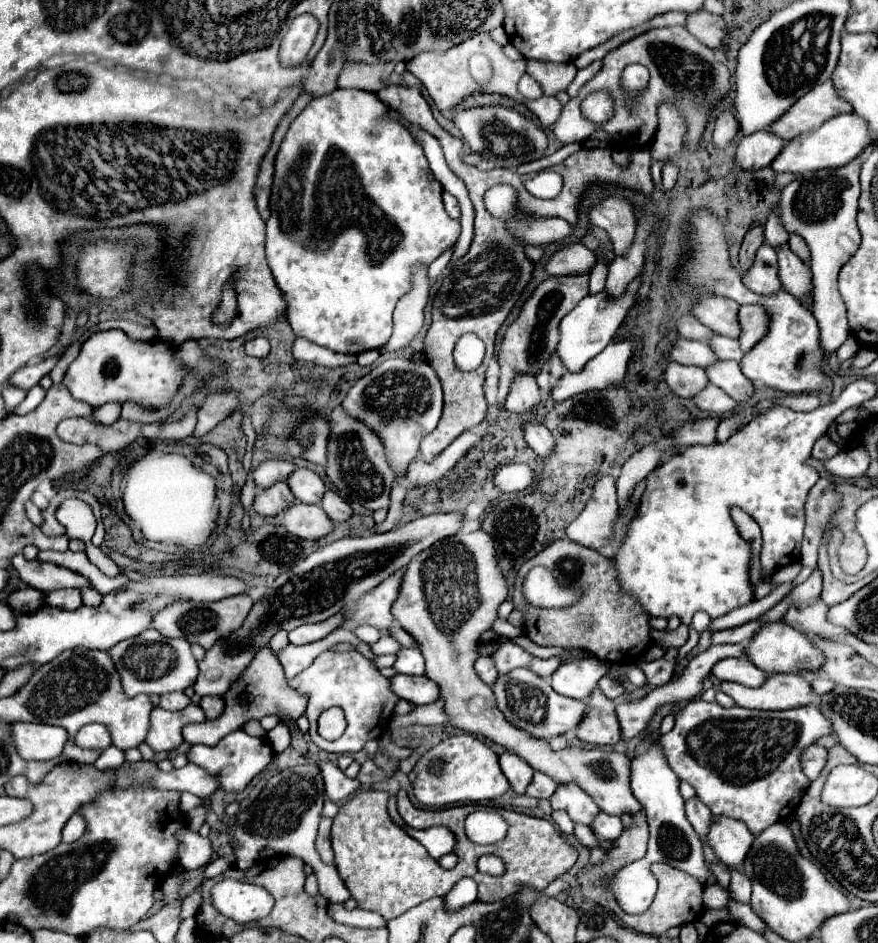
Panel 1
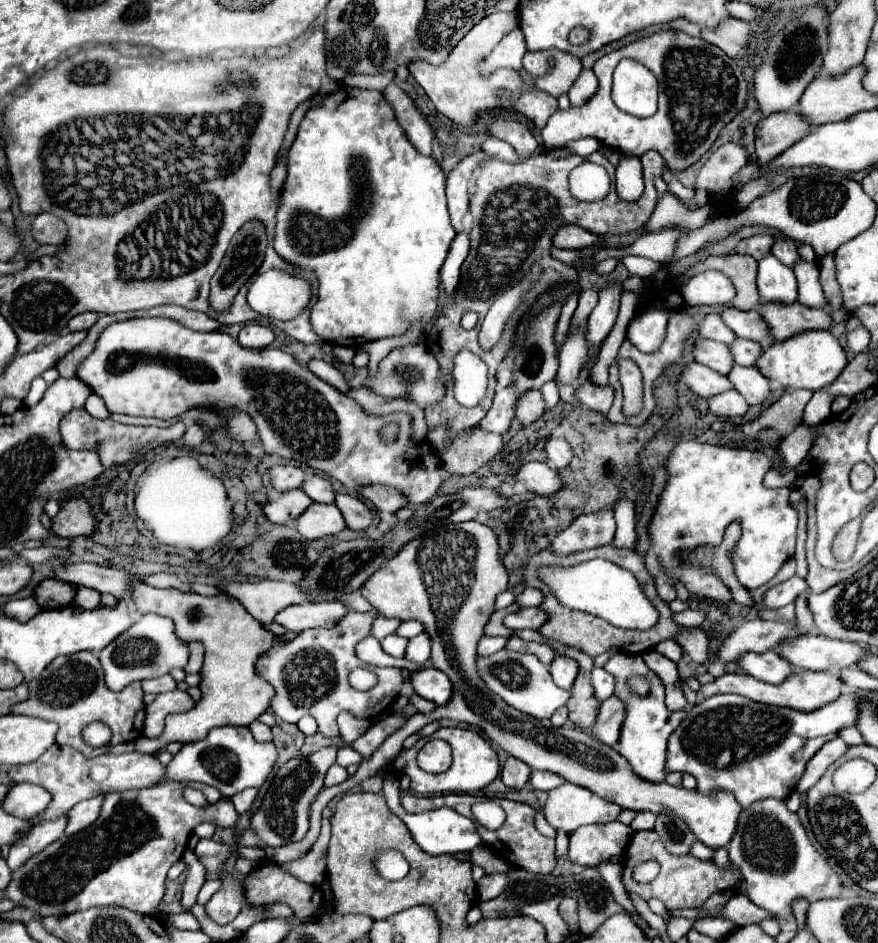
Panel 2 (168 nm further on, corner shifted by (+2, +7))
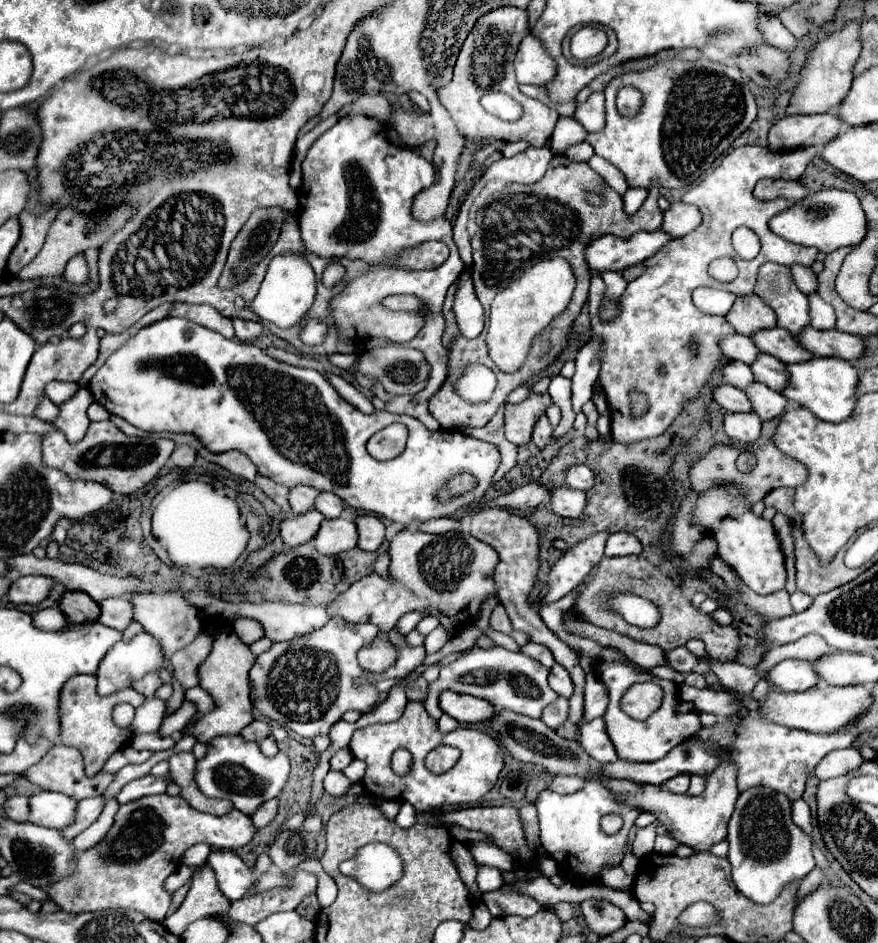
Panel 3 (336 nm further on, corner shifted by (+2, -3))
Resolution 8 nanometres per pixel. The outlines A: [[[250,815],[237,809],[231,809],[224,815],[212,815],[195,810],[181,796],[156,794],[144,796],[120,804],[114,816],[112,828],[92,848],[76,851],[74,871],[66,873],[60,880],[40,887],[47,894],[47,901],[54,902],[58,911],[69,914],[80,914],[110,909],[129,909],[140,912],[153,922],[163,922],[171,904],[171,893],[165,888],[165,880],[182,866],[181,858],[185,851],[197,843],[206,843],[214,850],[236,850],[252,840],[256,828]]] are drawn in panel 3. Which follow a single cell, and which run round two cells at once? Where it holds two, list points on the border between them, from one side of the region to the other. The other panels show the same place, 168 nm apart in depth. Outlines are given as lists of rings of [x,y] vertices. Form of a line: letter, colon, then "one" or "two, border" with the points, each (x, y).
A: one

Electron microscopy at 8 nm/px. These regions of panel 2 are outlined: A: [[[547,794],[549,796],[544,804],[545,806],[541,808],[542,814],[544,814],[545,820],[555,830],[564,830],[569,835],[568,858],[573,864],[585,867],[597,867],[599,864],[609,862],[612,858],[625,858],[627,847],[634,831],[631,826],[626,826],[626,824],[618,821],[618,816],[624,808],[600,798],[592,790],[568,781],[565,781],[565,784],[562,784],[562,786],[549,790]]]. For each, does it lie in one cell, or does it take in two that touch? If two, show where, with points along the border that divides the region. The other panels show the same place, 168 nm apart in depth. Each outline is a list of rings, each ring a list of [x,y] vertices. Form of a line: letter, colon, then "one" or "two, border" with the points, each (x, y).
A: two, border (617, 821), (583, 825), (569, 835)

